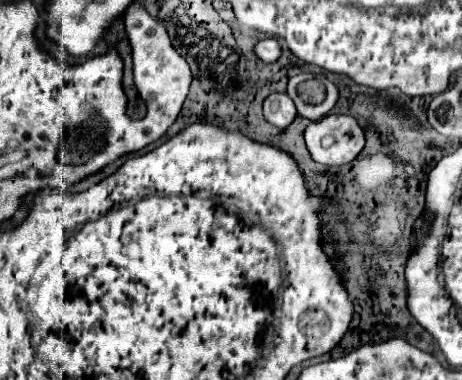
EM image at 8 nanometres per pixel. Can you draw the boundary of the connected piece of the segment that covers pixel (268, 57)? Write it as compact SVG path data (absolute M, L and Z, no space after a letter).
M264 39L264 41L256 43L254 53L256 53L258 59L262 59L266 63L272 63L280 57L280 45L276 43L276 39Z

